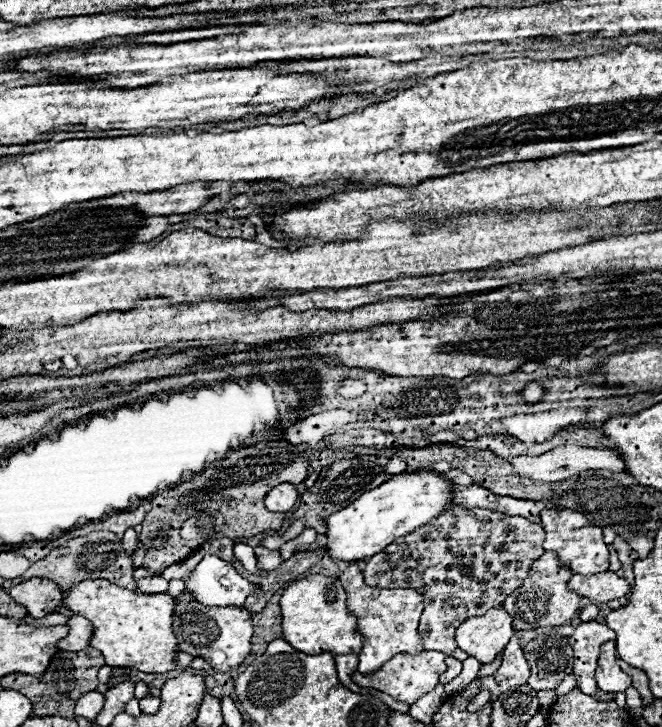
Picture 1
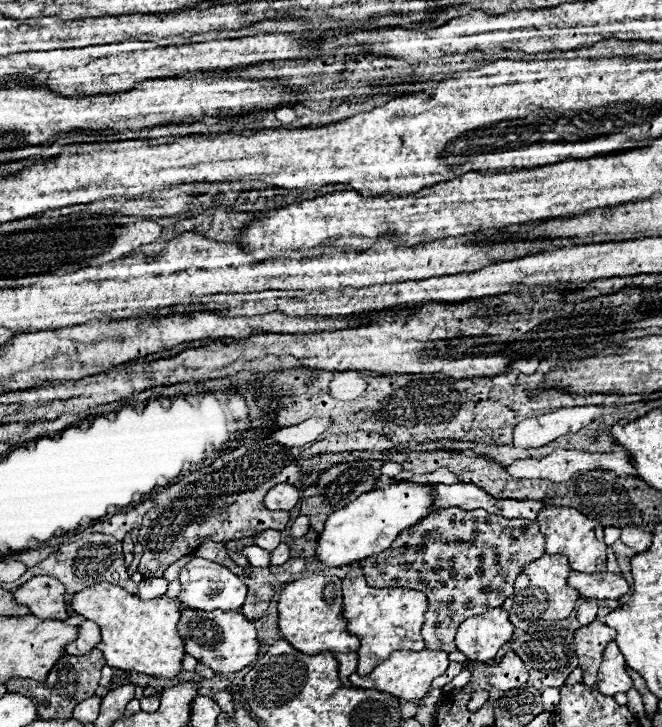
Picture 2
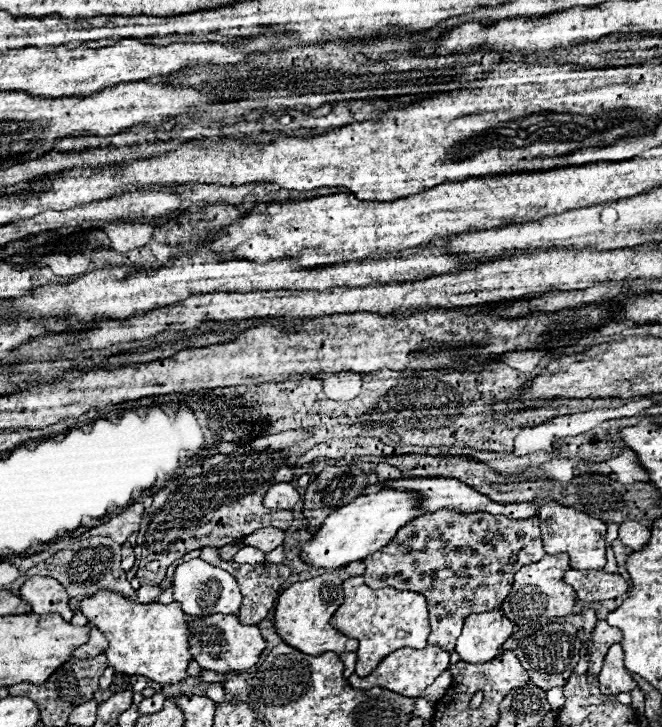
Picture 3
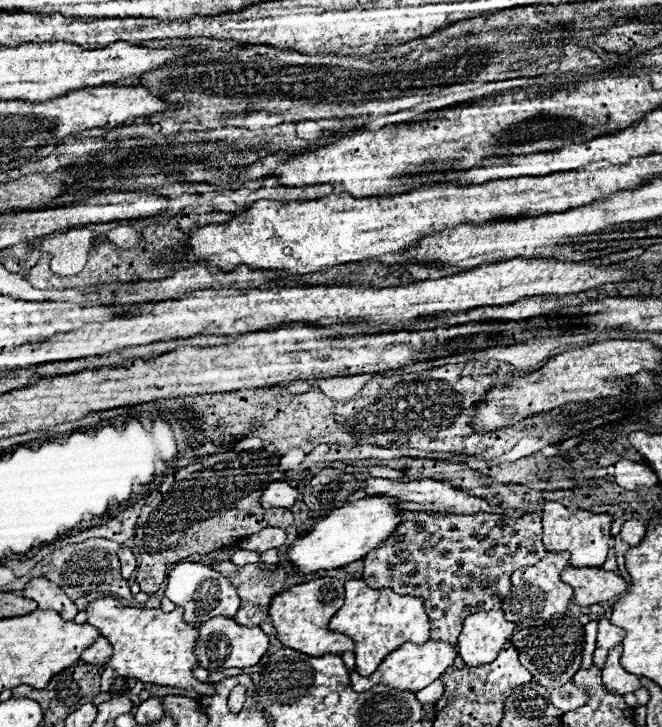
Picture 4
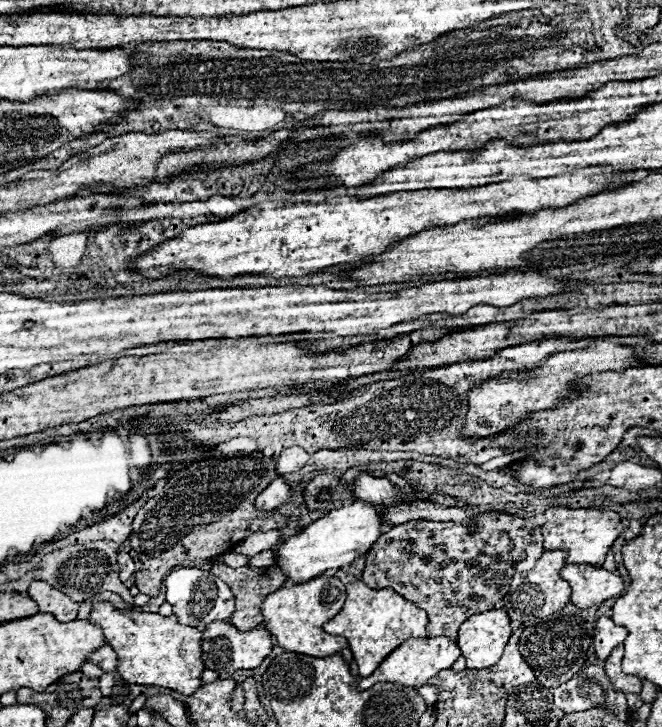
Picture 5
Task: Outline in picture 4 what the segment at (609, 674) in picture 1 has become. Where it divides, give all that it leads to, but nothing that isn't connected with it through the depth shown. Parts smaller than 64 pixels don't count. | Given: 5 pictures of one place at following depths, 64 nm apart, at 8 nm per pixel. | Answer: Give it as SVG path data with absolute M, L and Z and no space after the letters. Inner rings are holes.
M622 644L614 646L606 658L606 664L602 668L602 680L604 680L604 688L608 692L614 694L628 694L628 692L636 692L640 688L640 680L634 674L628 674L622 666L620 666L620 656L622 656Z

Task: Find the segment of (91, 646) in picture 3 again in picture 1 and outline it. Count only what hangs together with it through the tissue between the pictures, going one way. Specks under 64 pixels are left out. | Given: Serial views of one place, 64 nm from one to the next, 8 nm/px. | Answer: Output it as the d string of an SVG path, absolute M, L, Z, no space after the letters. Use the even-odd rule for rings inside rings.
M74 614L68 622L68 628L70 628L70 634L60 640L58 648L62 650L72 650L72 652L78 652L78 650L84 650L86 646L90 646L90 640L92 640L92 634L94 634L94 628L90 626L92 622L86 620L84 616L80 614Z

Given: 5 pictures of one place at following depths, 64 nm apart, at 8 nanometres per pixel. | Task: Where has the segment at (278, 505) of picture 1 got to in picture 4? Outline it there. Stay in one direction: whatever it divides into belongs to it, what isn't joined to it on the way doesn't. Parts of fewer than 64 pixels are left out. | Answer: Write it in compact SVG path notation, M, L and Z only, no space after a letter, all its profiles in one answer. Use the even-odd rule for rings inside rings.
M272 482L260 496L260 504L264 508L290 508L296 502L296 496L296 488L288 482Z

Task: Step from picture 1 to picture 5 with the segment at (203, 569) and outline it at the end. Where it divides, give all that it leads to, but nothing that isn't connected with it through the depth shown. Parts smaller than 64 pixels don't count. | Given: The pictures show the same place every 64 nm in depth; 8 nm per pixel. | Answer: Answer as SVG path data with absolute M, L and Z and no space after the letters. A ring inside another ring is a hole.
M176 568L166 578L166 602L172 604L172 610L180 624L194 626L198 630L208 626L210 622L228 620L234 612L234 598L230 588L220 578L198 568Z

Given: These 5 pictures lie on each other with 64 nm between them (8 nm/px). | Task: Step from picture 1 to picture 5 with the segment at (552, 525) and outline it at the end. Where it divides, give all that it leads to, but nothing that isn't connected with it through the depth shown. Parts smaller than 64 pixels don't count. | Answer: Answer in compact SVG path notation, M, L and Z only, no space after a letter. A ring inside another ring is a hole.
M554 506L546 510L546 524L542 526L544 550L564 550L568 552L568 562L572 564L594 564L600 566L614 540L620 536L618 530L620 514L614 510L590 510L590 508L562 508Z

